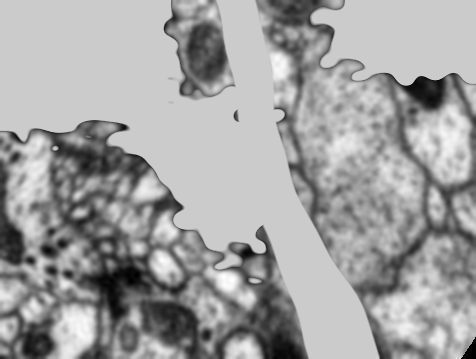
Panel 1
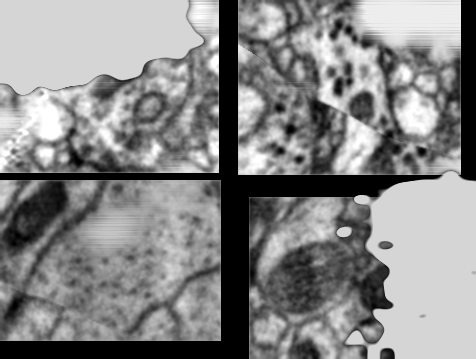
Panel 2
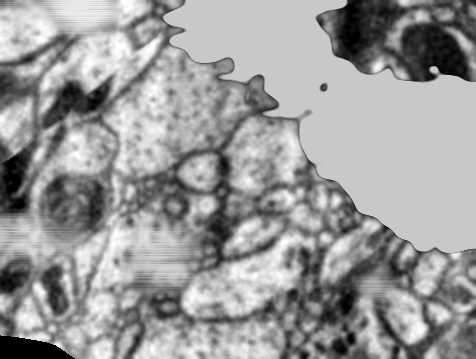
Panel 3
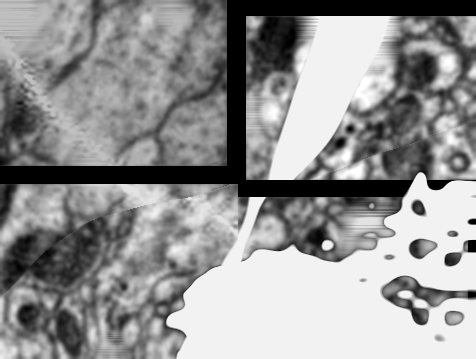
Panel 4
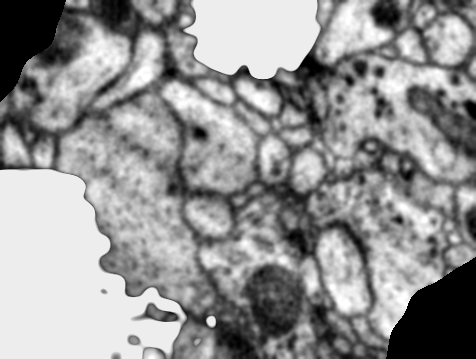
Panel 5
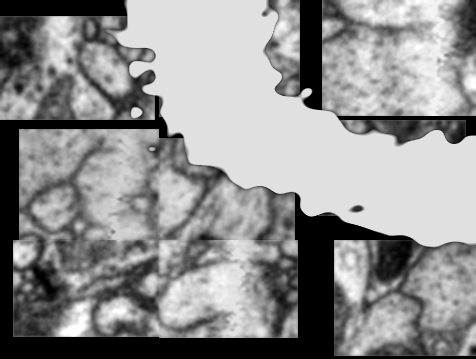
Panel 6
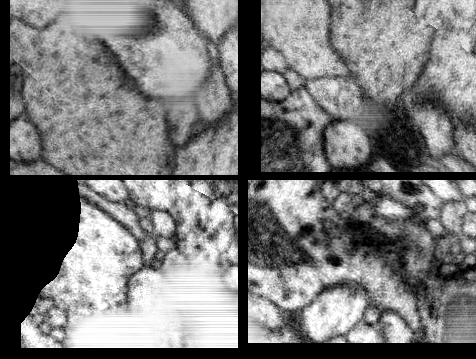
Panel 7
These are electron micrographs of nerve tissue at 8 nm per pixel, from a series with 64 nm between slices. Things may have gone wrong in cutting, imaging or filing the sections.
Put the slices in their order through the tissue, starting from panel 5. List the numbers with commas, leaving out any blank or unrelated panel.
5, 2, 1, 4, 6, 7, 3

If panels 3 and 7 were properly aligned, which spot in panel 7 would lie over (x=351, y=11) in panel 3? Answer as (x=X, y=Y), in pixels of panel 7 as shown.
(x=402, y=123)

